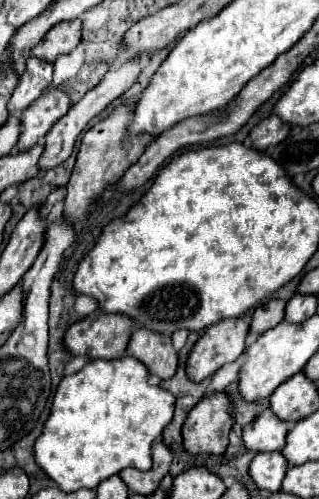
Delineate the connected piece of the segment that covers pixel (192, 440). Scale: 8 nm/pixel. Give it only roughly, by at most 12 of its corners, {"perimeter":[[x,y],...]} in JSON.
{"perimeter":[[212,393],[188,413],[182,447],[220,455],[232,429],[230,401]]}

